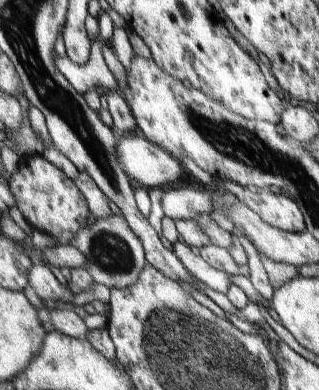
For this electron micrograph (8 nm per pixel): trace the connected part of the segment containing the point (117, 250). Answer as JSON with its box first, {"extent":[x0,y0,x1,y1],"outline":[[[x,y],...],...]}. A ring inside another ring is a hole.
{"extent":[72,209,146,289],"outline":[[[112,209],[110,215],[98,217],[90,225],[86,223],[84,227],[80,227],[80,231],[76,231],[76,235],[72,237],[72,245],[78,249],[80,255],[84,255],[86,261],[82,269],[90,275],[90,279],[108,289],[120,289],[128,283],[134,283],[136,275],[146,265],[140,239],[134,235],[130,225],[116,209]]]}

